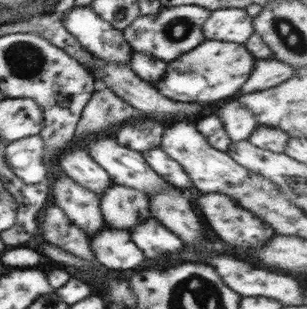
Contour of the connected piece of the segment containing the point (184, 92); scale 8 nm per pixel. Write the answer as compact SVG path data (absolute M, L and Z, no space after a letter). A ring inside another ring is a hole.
M205 41L193 51L175 59L171 67L167 67L165 77L157 83L156 87L161 95L169 99L177 99L179 102L219 101L231 97L243 87L253 65L255 65L255 57L243 45Z

